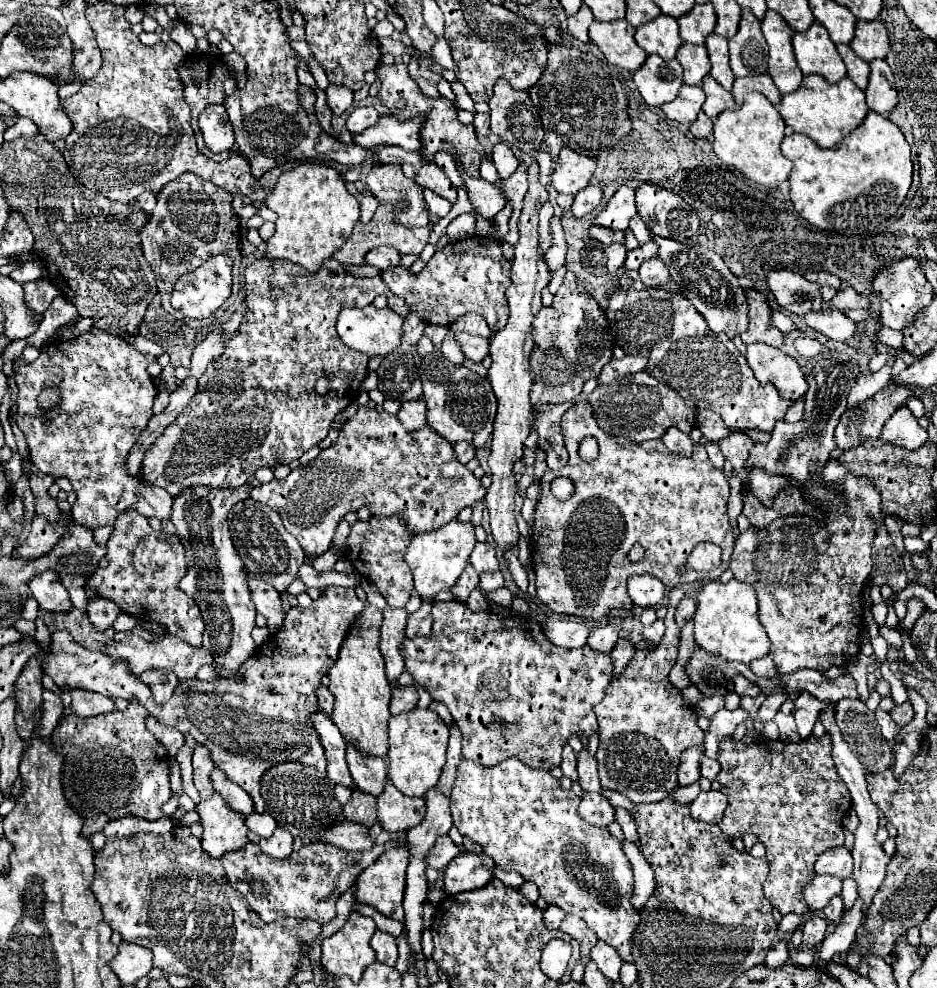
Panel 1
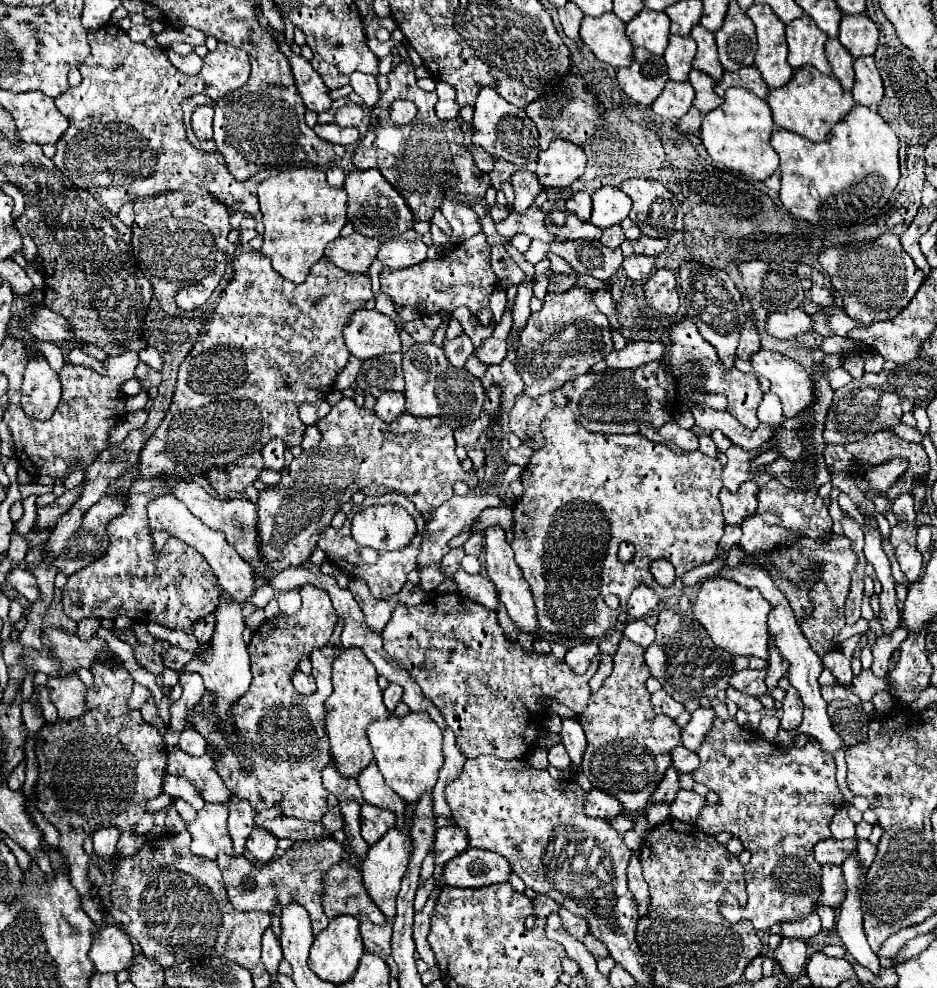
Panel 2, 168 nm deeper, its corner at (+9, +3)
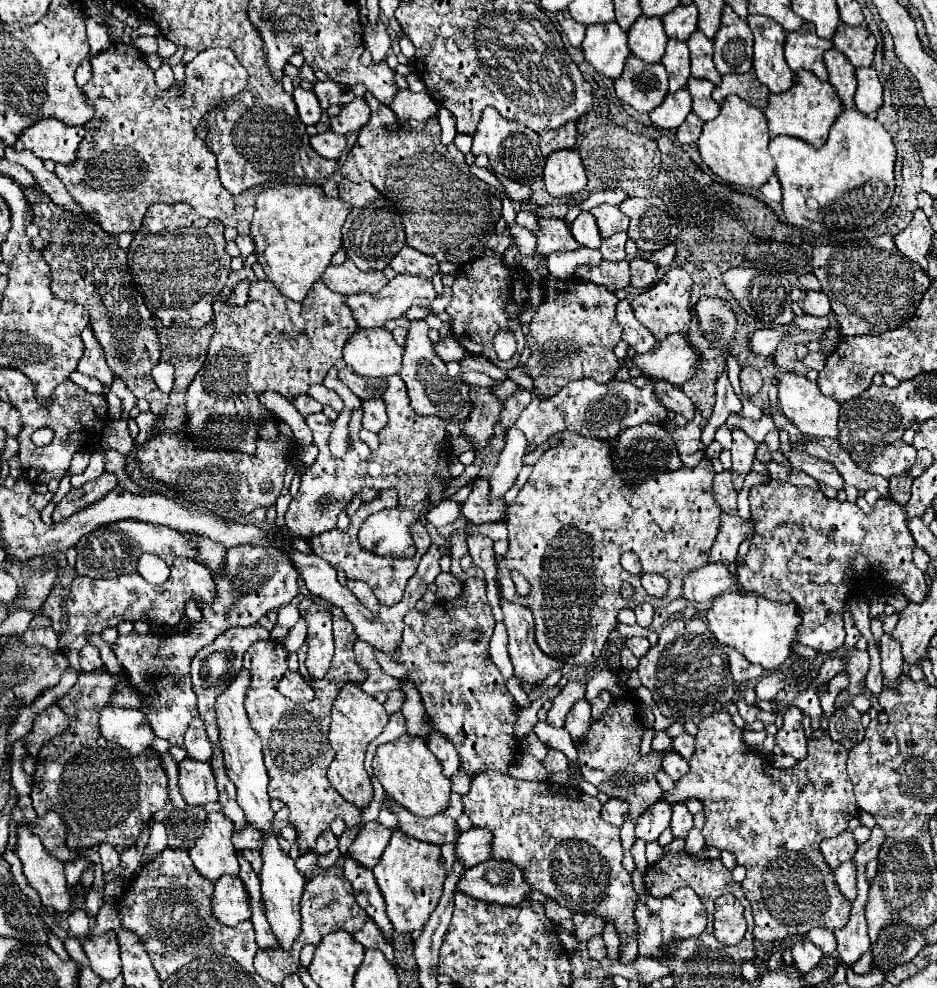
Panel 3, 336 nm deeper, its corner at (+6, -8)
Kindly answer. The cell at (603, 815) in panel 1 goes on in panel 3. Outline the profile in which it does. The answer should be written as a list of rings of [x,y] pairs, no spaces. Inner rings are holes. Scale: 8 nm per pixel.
[[[609,799],[605,805],[603,805],[603,819],[609,821],[611,825],[617,825],[621,827],[623,821],[629,817],[629,805],[627,803],[621,803],[621,799]]]

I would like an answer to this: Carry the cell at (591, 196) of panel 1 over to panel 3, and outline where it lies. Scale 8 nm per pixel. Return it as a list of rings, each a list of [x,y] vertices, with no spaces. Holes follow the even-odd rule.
[[[583,211],[573,223],[571,223],[571,233],[575,237],[575,241],[581,247],[589,247],[589,249],[599,249],[601,247],[601,237],[599,237],[599,229],[597,223],[593,219],[591,213]]]

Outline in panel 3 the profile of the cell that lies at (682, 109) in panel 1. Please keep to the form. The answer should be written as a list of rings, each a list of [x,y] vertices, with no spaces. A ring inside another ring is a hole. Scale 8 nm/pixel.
[[[687,89],[667,93],[663,103],[649,113],[649,119],[663,129],[677,129],[691,111],[691,97]]]

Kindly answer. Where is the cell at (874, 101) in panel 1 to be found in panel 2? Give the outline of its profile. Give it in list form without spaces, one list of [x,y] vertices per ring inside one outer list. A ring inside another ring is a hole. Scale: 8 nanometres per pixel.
[[[874,56],[858,58],[854,62],[854,70],[856,70],[856,84],[852,88],[854,102],[860,106],[866,106],[866,108],[876,108],[882,102],[884,86],[882,86],[882,78],[876,70]]]

